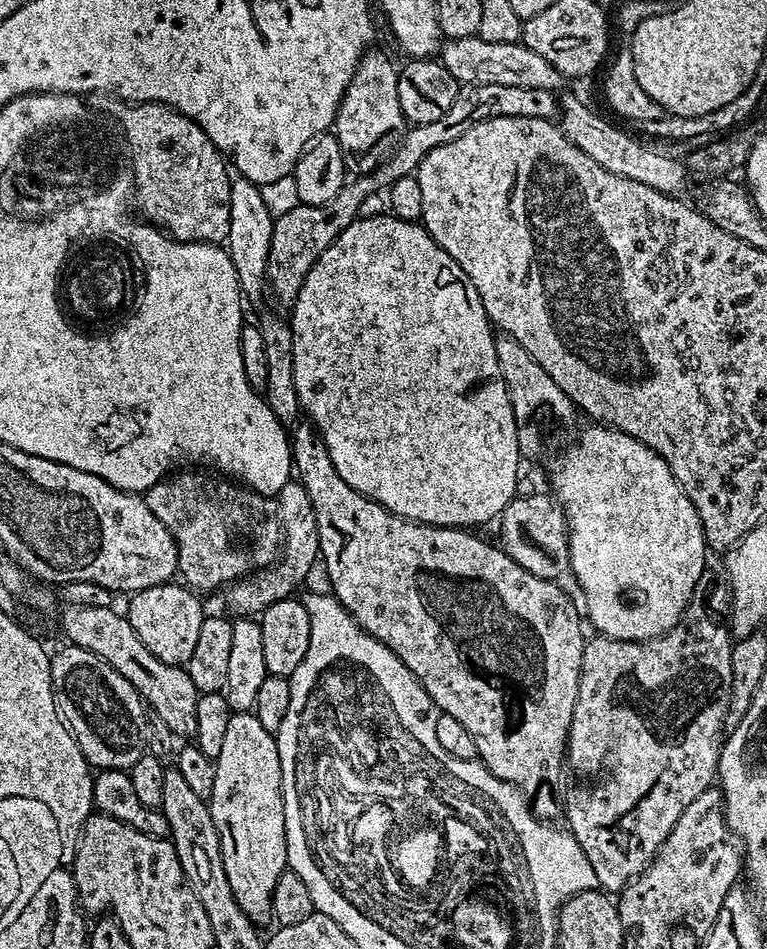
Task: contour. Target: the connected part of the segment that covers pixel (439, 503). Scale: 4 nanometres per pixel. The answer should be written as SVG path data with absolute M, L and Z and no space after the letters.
M391 214L366 216L357 218L350 226L346 226L346 230L342 230L342 234L338 234L338 238L334 238L334 242L330 242L330 246L326 246L326 250L322 250L318 262L314 262L314 266L310 266L310 274L306 274L306 282L302 282L302 290L298 290L296 299L291 305L294 390L300 399L300 407L306 416L308 412L307 419L311 421L316 431L326 442L326 450L330 450L330 462L334 462L334 470L338 470L338 474L342 474L342 482L346 482L354 491L361 492L363 496L369 496L371 500L378 502L383 508L390 510L395 516L399 516L401 520L415 520L418 524L435 524L438 528L459 528L461 530L471 529L473 527L471 524L484 524L487 520L495 521L507 504L518 495L516 479L520 476L522 457L518 446L518 430L516 429L514 410L510 406L510 394L506 390L506 382L502 378L502 370L498 366L494 325L488 319L486 310L482 306L482 298L478 298L478 290L474 290L474 282L470 282L470 278L466 278L462 266L458 266L458 262L454 262L454 258L450 258L450 254L446 254L446 250L442 250L442 246L438 246L438 242L434 242L432 235L424 229L423 223L400 220Z

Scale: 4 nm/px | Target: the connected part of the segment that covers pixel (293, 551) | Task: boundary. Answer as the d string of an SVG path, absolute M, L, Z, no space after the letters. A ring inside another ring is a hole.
M293 478L286 482L286 486L282 486L278 494L278 507L282 525L282 558L259 572L253 572L251 576L245 576L235 584L227 585L228 604L236 611L237 617L259 617L260 613L265 612L274 602L289 599L295 593L292 591L311 574L312 567L316 564L316 555L321 555L314 506L310 502L310 494L306 494L299 480Z

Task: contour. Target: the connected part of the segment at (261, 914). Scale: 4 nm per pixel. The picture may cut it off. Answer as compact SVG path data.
M238 712L230 718L230 726L226 726L226 738L222 742L222 754L218 754L216 761L216 773L214 774L214 794L210 801L214 826L218 830L220 839L220 849L222 850L222 866L226 866L226 878L230 881L230 890L234 890L234 902L242 906L242 914L250 918L250 922L257 926L272 924L274 917L272 914L272 895L274 886L278 886L278 878L288 868L288 851L286 850L286 814L284 813L284 787L282 786L282 766L278 758L278 746L273 733L258 722L258 718L252 712Z

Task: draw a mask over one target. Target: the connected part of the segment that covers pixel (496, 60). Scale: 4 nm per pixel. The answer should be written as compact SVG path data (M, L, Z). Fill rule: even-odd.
M480 36L448 40L440 50L440 61L446 70L453 74L462 86L476 85L506 85L529 87L530 89L550 89L557 91L564 83L564 77L546 58L539 57L534 50L521 43L486 42Z

